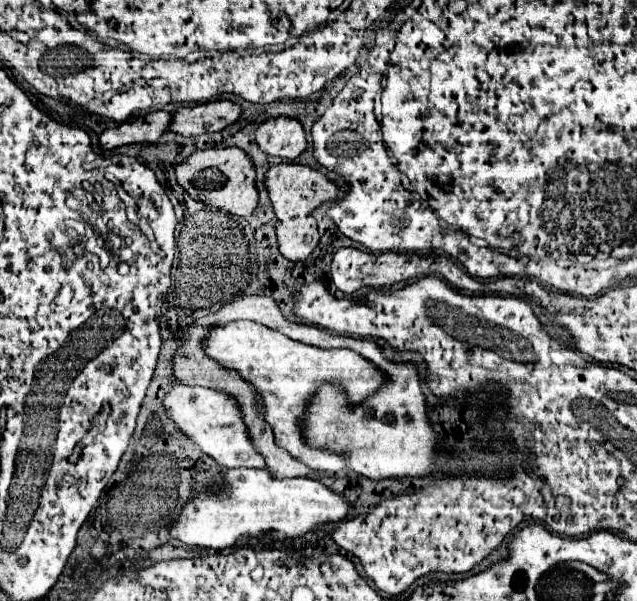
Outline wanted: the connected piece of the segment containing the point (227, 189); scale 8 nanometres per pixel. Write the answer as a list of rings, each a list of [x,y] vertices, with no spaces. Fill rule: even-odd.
[[[240,147],[194,151],[184,163],[176,167],[176,177],[178,177],[178,183],[194,199],[202,203],[210,203],[238,217],[250,217],[258,207],[260,195],[256,187],[256,169],[254,169],[252,157]]]

